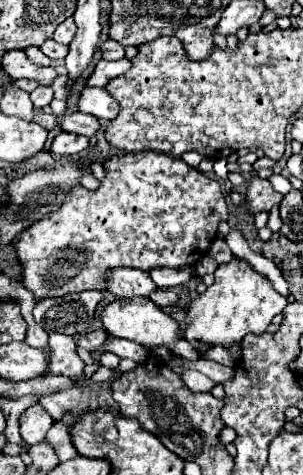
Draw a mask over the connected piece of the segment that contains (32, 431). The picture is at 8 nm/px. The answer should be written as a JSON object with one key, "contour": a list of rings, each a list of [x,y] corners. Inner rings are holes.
{"contour":[[[24,413],[20,417],[20,425],[22,425],[22,439],[28,443],[28,445],[34,445],[34,443],[40,443],[44,437],[46,437],[46,431],[48,427],[52,425],[52,421],[40,421],[36,415],[30,415],[30,413]],[[38,425],[44,425],[44,427],[38,427]],[[42,429],[42,431],[38,431]]]}

